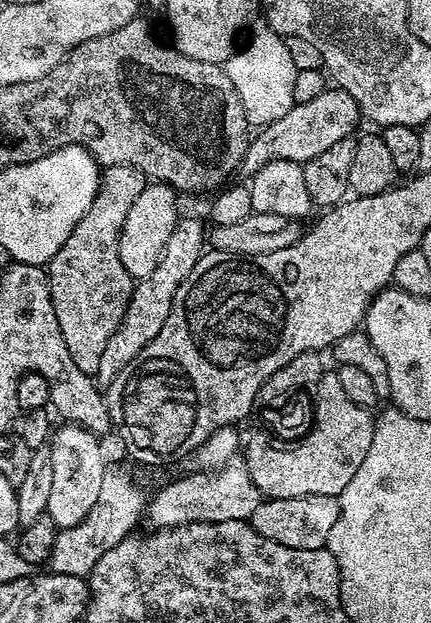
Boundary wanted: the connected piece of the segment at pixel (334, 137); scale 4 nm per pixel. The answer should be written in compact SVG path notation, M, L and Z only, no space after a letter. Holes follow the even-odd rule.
M327 86L321 94L308 102L300 102L291 106L282 118L266 125L251 139L248 150L242 159L241 171L247 174L259 172L273 160L287 160L304 165L324 150L336 146L340 138L354 136L360 113L357 102L343 88ZM259 134L259 136L258 136Z

